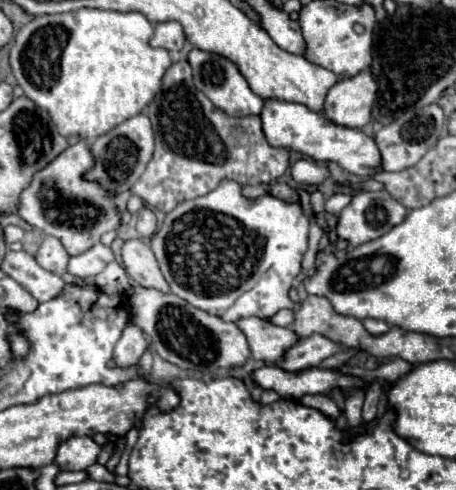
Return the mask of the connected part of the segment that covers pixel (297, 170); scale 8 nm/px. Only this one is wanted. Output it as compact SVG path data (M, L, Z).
M306 158L294 162L294 166L292 166L292 178L298 184L314 184L316 186L316 184L324 182L328 176L330 176L330 172L326 166L318 166Z

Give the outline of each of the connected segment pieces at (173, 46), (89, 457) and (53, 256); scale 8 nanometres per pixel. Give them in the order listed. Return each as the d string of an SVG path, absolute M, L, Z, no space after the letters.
M162 22L154 26L154 38L150 44L154 48L166 48L170 52L178 52L184 46L184 32L178 22Z
M76 436L62 442L56 450L56 466L64 470L84 470L96 462L100 446L90 436Z
M46 236L36 252L36 262L46 268L48 272L54 272L58 276L64 276L66 274L66 266L68 266L68 252L64 250L64 246L60 244L58 238L52 238L52 236Z

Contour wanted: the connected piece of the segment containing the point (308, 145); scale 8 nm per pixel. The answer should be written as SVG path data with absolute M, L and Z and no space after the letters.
M266 100L264 108L260 112L260 118L262 118L264 136L268 138L270 146L284 146L286 150L300 152L318 162L336 162L344 170L358 174L358 176L370 176L370 174L382 170L380 152L378 152L374 138L366 136L362 130L338 126L332 120L328 120L324 114L310 112L302 104Z

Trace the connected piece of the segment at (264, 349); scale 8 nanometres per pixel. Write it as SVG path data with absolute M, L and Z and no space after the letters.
M244 318L238 328L246 334L254 360L280 362L284 354L300 340L292 328L280 328L264 318Z

